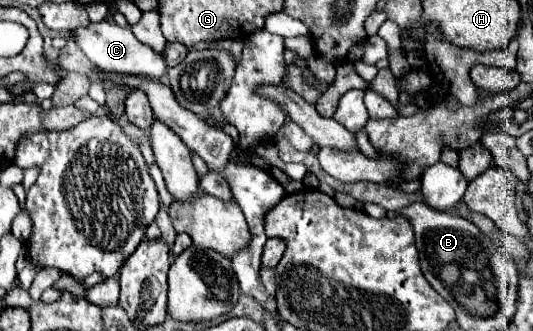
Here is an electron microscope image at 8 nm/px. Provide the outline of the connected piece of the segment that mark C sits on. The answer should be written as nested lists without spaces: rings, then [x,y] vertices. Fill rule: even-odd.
[[[99,21],[69,31],[69,37],[97,65],[99,71],[117,73],[117,75],[147,75],[147,77],[163,77],[167,73],[167,65],[163,57],[157,55],[151,47],[139,43],[131,33],[131,27],[119,27],[117,23]]]

